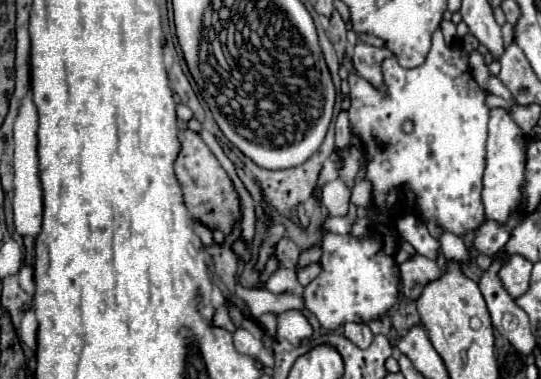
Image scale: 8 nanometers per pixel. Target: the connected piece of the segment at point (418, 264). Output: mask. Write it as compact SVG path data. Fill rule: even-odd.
M417 254L411 260L407 260L405 264L399 266L401 270L401 278L403 278L403 294L411 300L417 300L423 292L423 288L441 278L441 270L437 266L437 262Z

